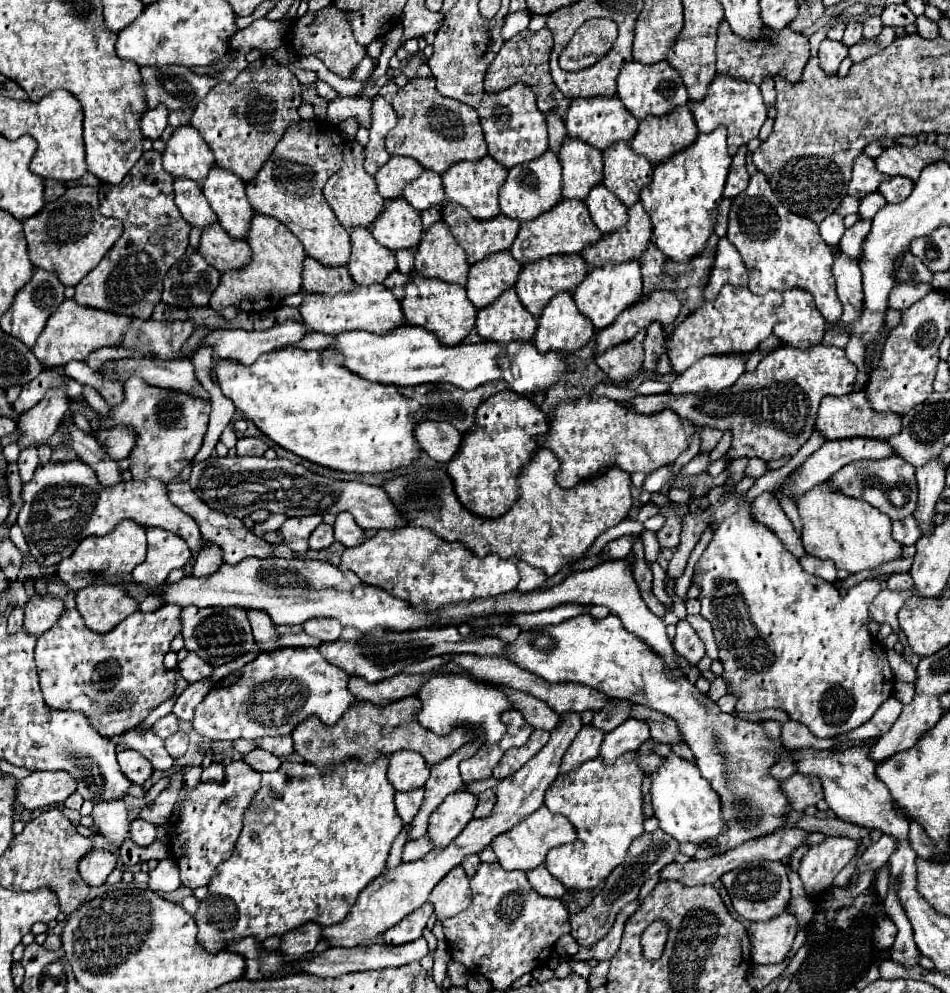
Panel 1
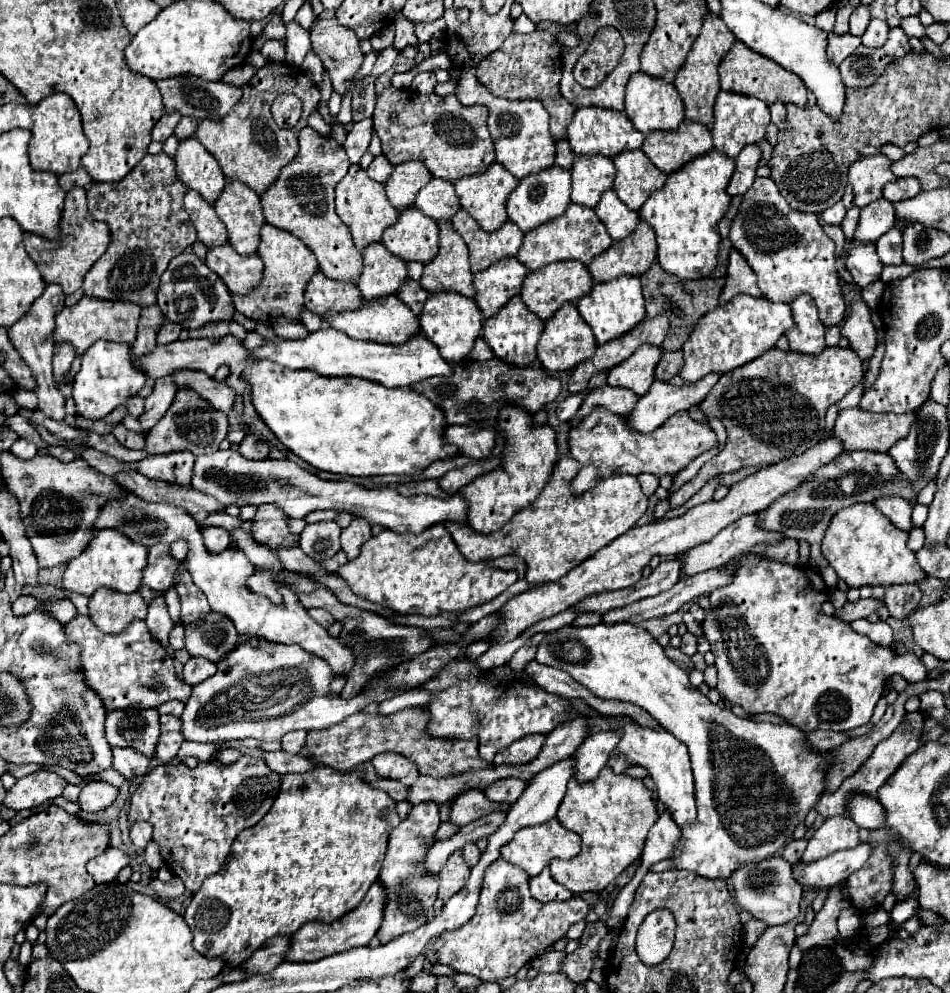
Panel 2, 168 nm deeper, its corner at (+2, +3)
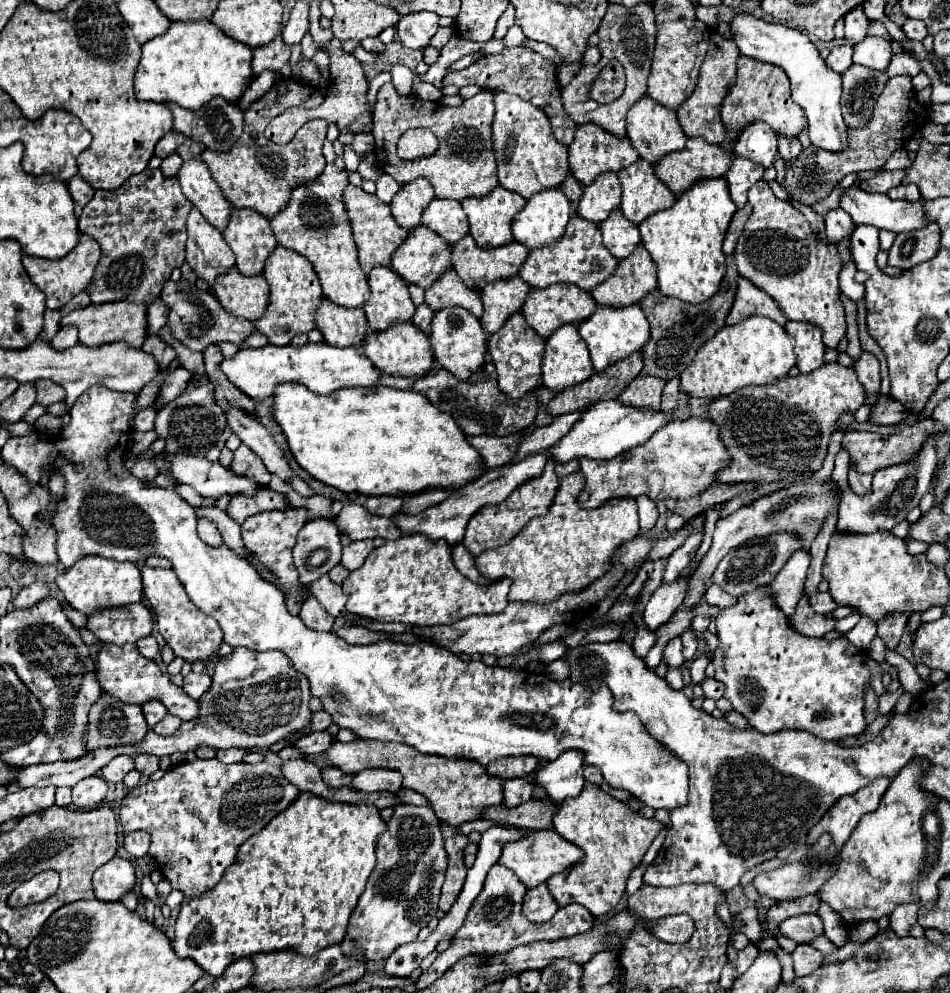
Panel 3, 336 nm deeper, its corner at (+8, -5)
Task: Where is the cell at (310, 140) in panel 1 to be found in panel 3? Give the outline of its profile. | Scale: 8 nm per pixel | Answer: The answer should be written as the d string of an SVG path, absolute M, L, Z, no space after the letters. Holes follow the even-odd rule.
M328 163L314 181L300 183L292 189L286 207L270 219L270 227L282 247L304 255L312 263L320 277L322 291L330 301L344 307L362 307L368 301L368 279L356 259L352 229L344 215L342 191L346 183L346 171Z

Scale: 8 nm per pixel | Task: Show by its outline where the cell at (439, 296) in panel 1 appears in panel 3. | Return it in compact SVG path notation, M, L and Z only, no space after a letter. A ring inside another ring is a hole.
M446 307L434 313L432 319L432 331L430 331L430 343L434 351L436 363L440 363L446 371L460 379L468 379L470 373L474 373L482 363L486 355L486 333L480 325L480 321L464 311L462 307Z

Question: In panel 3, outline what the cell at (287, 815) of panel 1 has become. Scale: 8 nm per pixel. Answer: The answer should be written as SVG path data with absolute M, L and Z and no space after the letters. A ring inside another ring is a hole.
M308 791L300 793L296 797L296 801L292 805L288 805L288 809L284 809L280 815L276 815L276 819L272 819L272 823L268 823L268 827L264 827L264 831L252 835L246 843L240 845L238 849L238 855L236 855L236 861L228 867L228 871L224 873L222 881L206 891L204 895L200 897L194 897L190 899L190 903L182 903L182 909L180 909L180 915L176 919L176 937L174 937L174 951L178 957L188 957L192 961L196 961L206 973L214 975L214 977L220 977L224 973L224 969L236 961L236 959L242 959L242 957L250 957L250 955L256 955L260 951L280 951L280 949L296 949L298 953L302 955L314 955L316 951L328 947L328 945L334 945L334 943L340 943L346 935L346 929L348 929L348 921L350 921L350 915L360 899L360 895L364 893L364 887L366 887L366 881L376 865L376 841L378 837L386 831L386 821L380 817L380 809L374 807L374 805L352 805L352 803L332 803L332 801L326 801L322 797L316 797Z

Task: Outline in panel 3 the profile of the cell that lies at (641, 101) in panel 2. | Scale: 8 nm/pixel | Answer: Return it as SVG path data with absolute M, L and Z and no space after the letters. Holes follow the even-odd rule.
M644 95L642 99L638 99L638 103L634 103L630 107L628 117L626 117L626 131L628 131L628 139L632 141L632 147L648 163L656 163L666 153L680 151L684 147L684 143L686 143L686 135L684 135L678 119L676 119L676 113L672 109L656 103L648 95Z

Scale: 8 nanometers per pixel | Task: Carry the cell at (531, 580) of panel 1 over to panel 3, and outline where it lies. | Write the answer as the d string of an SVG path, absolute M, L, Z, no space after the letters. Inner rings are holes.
M460 543L460 545L456 545L456 547L452 549L452 557L454 557L456 569L458 569L464 577L468 577L470 581L474 581L474 583L490 581L490 579L486 579L486 577L482 577L482 575L478 573L478 569L474 567L472 555L470 555L470 553L466 553L466 549L464 549L464 545L462 545L462 543Z

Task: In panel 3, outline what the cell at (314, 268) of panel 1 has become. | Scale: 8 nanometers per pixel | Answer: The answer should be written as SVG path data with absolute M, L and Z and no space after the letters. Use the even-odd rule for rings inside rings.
M324 297L316 309L314 321L318 331L324 335L324 341L336 347L360 345L360 339L364 339L368 331L366 315L362 309L336 305L328 297Z

